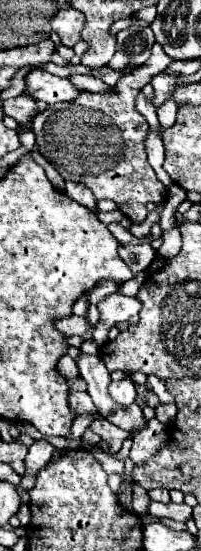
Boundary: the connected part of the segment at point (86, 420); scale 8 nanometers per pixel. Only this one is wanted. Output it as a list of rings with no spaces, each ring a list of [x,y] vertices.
[[[83,414],[78,416],[71,427],[71,435],[68,439],[80,439],[89,425],[95,420],[91,415]]]

